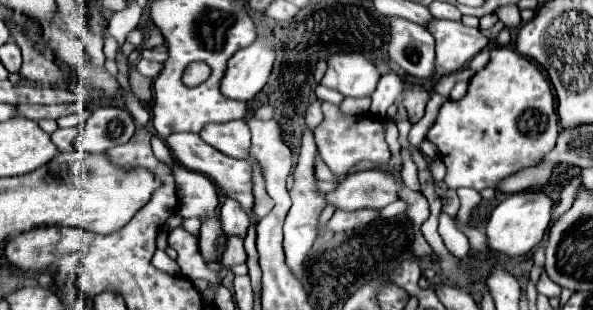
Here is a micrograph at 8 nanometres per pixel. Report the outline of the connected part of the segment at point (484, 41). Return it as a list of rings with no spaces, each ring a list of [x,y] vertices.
[[[434,18],[426,28],[436,40],[436,70],[432,80],[460,70],[488,46],[488,38],[480,32],[480,28],[470,28],[462,22]]]

